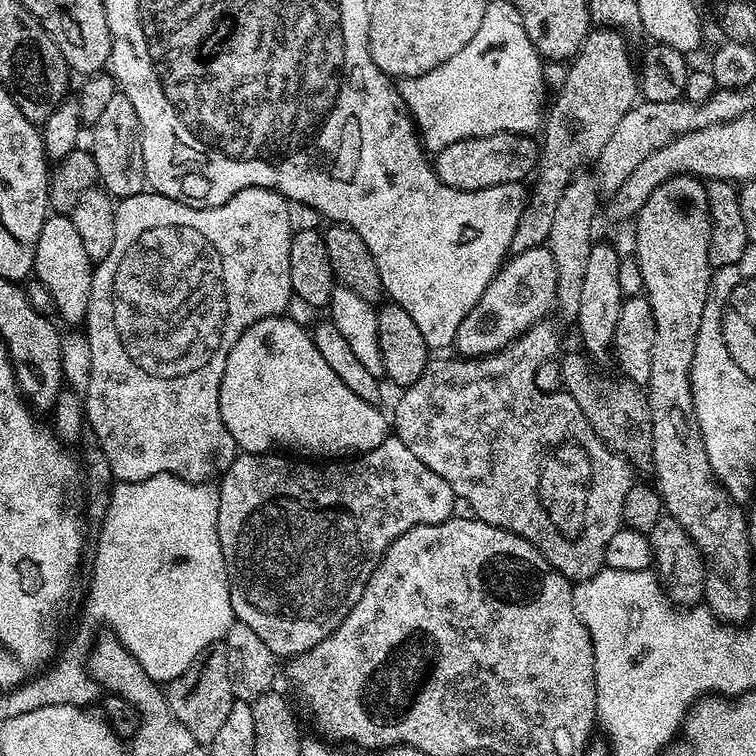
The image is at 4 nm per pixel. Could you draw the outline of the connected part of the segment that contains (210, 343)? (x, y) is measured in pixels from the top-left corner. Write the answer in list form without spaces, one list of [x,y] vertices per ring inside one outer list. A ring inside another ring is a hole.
[[[247,188],[222,202],[222,206],[213,208],[192,208],[151,190],[125,196],[115,205],[114,246],[110,249],[110,254],[106,254],[106,258],[95,265],[88,313],[84,316],[83,327],[90,346],[90,384],[82,399],[87,427],[96,435],[98,448],[104,453],[117,481],[126,484],[142,482],[151,476],[169,472],[180,480],[202,484],[215,481],[236,461],[238,449],[234,438],[230,438],[230,430],[226,430],[220,413],[222,374],[226,370],[226,358],[241,334],[262,318],[281,315],[292,301],[290,242],[294,225],[288,208],[290,209],[289,201],[274,188]]]

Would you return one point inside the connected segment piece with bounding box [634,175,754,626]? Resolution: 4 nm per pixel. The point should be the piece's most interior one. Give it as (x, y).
(674, 226)

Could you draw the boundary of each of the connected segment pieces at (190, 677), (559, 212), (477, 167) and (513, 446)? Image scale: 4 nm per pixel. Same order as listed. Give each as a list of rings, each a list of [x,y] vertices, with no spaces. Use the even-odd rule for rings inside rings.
[[[221,642],[206,646],[206,650],[202,650],[202,654],[181,676],[167,685],[168,705],[174,718],[178,718],[178,722],[182,722],[186,730],[190,730],[190,734],[194,734],[199,744],[210,746],[218,734],[218,729],[226,723],[234,699],[232,682],[228,648]]]
[[[577,174],[566,186],[558,202],[554,222],[550,226],[547,248],[554,254],[554,266],[558,270],[556,283],[555,311],[569,322],[578,318],[578,306],[582,306],[582,278],[586,275],[586,261],[594,243],[592,237],[592,219],[596,216],[596,192],[598,185],[595,175]],[[588,175],[588,176],[584,176]]]
[[[499,132],[489,136],[471,136],[469,140],[447,144],[435,153],[436,177],[454,190],[467,192],[527,181],[538,164],[538,148],[535,143],[532,145],[532,139],[528,134]]]
[[[548,318],[538,321],[534,326],[530,326],[530,330],[523,332],[517,340],[507,344],[501,352],[495,352],[489,356],[455,358],[456,360],[429,359],[426,370],[422,370],[422,378],[418,378],[418,382],[414,382],[399,393],[400,401],[396,404],[396,413],[391,413],[390,420],[394,425],[395,436],[402,442],[406,442],[406,447],[414,453],[414,458],[418,458],[418,462],[430,466],[430,470],[434,470],[438,478],[446,478],[450,490],[454,490],[457,501],[464,503],[465,500],[472,507],[471,515],[475,519],[526,538],[532,543],[533,548],[539,550],[540,555],[548,559],[550,566],[557,568],[566,579],[583,582],[605,567],[606,546],[610,546],[610,538],[614,538],[614,534],[624,523],[622,506],[634,482],[634,476],[632,476],[634,469],[625,456],[608,451],[606,445],[598,438],[598,434],[594,434],[586,414],[580,409],[578,402],[574,402],[570,393],[563,390],[540,392],[538,386],[534,386],[534,370],[538,370],[542,362],[553,359],[560,348],[560,332],[550,321],[551,319]]]

